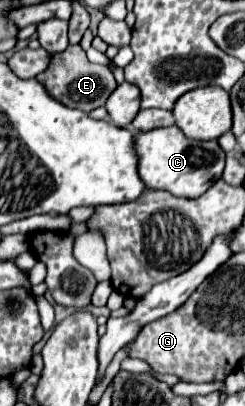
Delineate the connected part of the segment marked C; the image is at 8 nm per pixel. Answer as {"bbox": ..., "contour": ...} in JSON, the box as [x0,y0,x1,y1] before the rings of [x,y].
{"bbox":[134,126,224,198],"contour":[[[178,126],[154,128],[134,136],[134,152],[138,154],[138,174],[148,188],[168,190],[174,196],[198,198],[222,176],[224,150],[216,140],[192,140],[182,134]]]}

